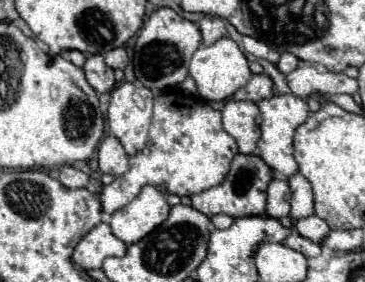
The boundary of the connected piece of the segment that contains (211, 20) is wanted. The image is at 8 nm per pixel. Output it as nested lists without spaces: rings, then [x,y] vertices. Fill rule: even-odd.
[[[202,17],[198,21],[198,27],[202,31],[202,43],[204,45],[212,45],[220,37],[226,35],[226,25],[224,25],[224,21],[220,17]]]

